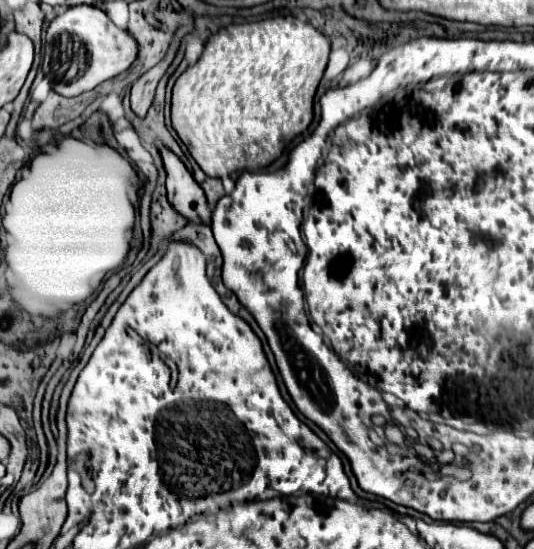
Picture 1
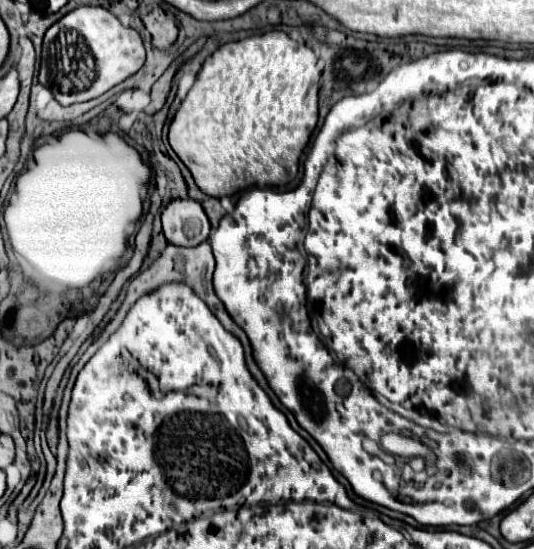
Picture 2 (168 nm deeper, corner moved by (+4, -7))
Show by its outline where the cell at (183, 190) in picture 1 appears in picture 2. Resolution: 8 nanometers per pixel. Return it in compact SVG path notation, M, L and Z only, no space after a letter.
M174 199L162 211L162 227L166 241L182 247L196 247L210 235L208 217L194 199Z

